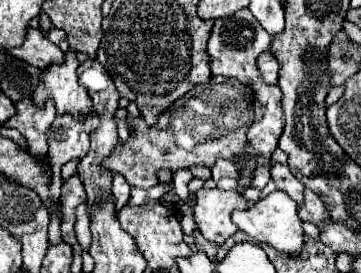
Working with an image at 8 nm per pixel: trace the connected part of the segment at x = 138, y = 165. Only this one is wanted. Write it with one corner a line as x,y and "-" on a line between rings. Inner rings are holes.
224,78
220,84
210,80
194,86
190,92
178,98
158,116
156,126
148,126
140,116
128,120
128,112
124,108
116,110
116,122
120,120
128,124
130,136
124,144
118,142
114,146
112,154
102,160
102,168
110,170
112,174
122,174
134,188
148,190
160,184
160,170
176,172
192,166
214,168
218,158
232,160
240,166
248,148
246,132
254,122
254,92
236,78

